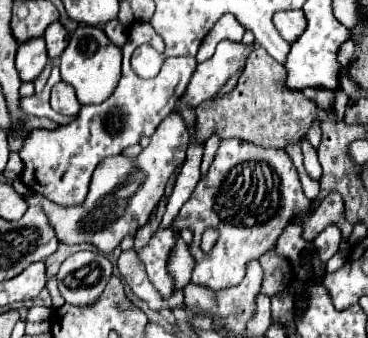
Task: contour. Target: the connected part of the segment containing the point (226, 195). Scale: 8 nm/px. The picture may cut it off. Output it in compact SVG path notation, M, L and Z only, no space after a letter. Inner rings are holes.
M222 139L214 155L214 161L210 163L208 173L202 175L190 199L182 205L180 213L172 221L172 229L190 229L194 233L194 243L190 245L190 251L196 259L192 281L206 285L212 291L222 291L238 285L246 275L248 261L258 259L266 251L272 251L276 247L278 237L284 233L284 229L290 223L294 223L294 219L302 221L302 237L306 241L314 239L326 225L344 221L344 203L338 193L328 193L326 199L322 199L314 211L310 211L312 205L314 201L310 201L304 195L298 179L298 171L284 149L264 149L264 147L254 147L254 143L246 143L242 139ZM208 227L218 231L218 241L212 247L212 251L204 253L200 249L200 237Z

